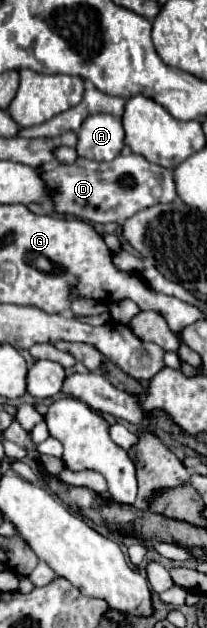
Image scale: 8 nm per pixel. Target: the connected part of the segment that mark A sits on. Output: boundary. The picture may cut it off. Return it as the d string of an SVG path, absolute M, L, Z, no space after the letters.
M91 115L77 133L77 153L85 159L111 161L125 147L123 123L113 115Z

